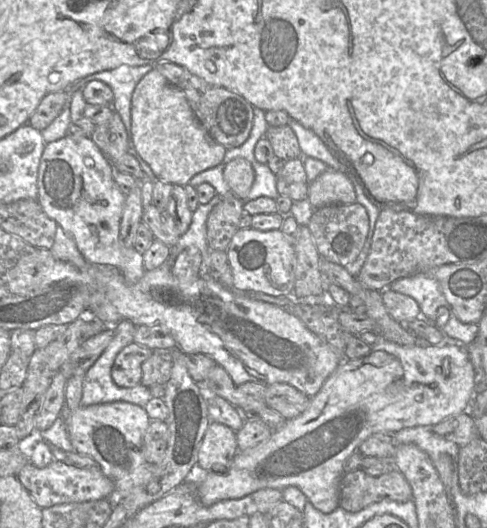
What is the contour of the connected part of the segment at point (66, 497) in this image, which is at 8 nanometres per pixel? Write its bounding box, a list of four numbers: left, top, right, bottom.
[16,460,115,509]

